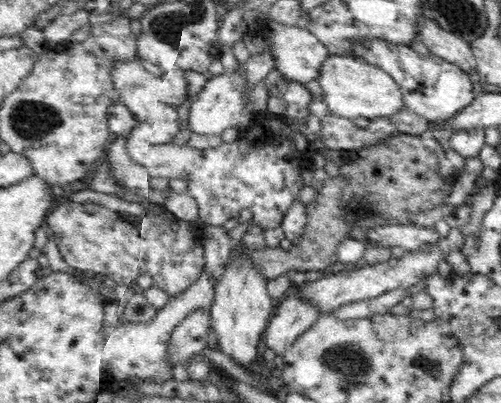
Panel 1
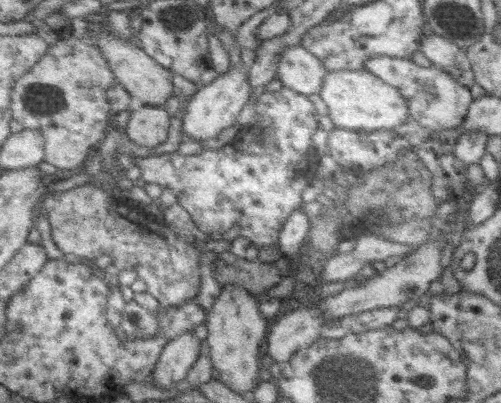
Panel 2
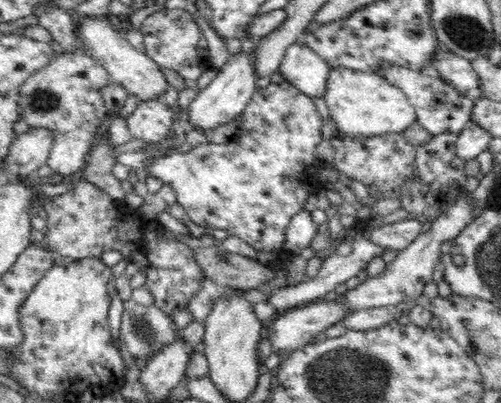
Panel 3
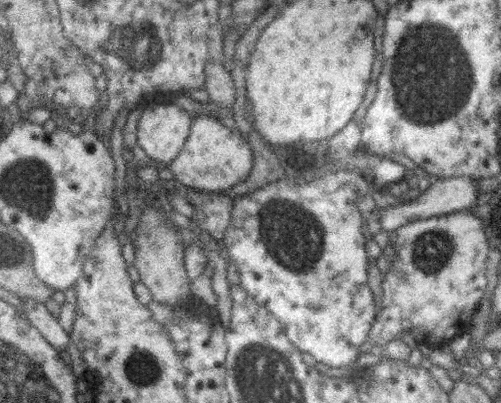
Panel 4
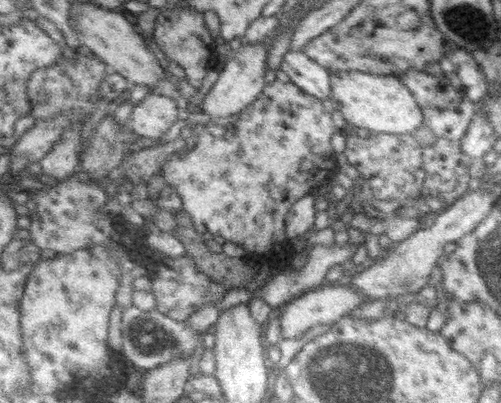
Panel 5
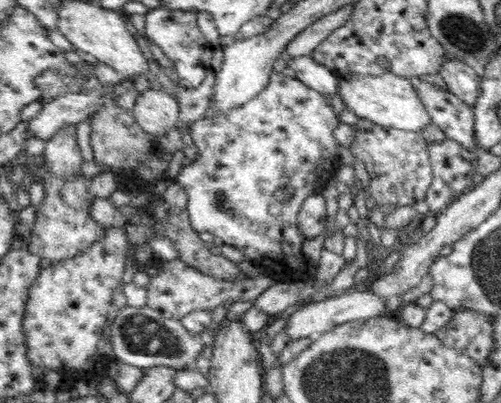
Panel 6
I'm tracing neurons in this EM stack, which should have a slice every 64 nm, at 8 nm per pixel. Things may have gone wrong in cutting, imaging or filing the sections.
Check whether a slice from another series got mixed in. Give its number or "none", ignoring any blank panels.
4

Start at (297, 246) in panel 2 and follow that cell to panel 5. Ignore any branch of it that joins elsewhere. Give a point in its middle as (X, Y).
(301, 216)

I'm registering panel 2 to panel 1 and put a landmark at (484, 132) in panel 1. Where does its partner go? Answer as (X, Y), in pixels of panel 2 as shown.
(483, 143)

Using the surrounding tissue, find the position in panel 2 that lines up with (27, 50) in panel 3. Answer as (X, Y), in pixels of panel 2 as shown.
(26, 46)

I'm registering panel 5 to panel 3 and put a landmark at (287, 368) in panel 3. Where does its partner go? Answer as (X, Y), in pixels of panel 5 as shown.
(290, 364)

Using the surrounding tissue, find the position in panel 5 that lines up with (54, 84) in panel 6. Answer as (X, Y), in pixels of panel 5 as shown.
(54, 89)

